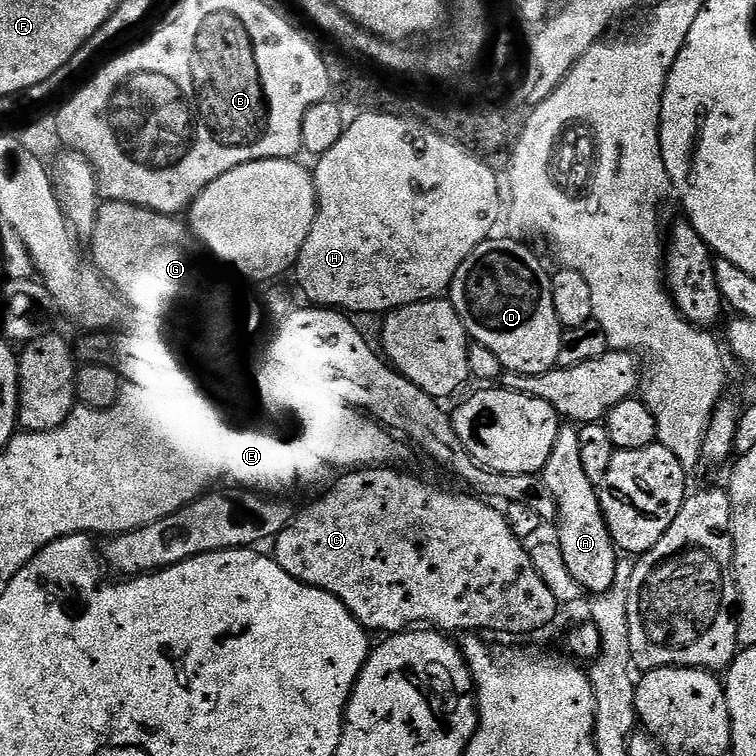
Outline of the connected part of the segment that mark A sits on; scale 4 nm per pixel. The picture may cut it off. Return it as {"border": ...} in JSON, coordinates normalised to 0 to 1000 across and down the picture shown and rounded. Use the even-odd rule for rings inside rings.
{"border":[[[762,563],[742,565],[738,579],[733,582],[733,595],[722,606],[717,626],[722,648],[733,653],[741,710],[738,718],[749,741],[749,753],[769,772],[778,786],[792,786],[812,775],[817,726],[810,716],[799,676],[794,668],[790,642],[780,638],[775,620],[770,618],[770,579],[767,566]]]}

